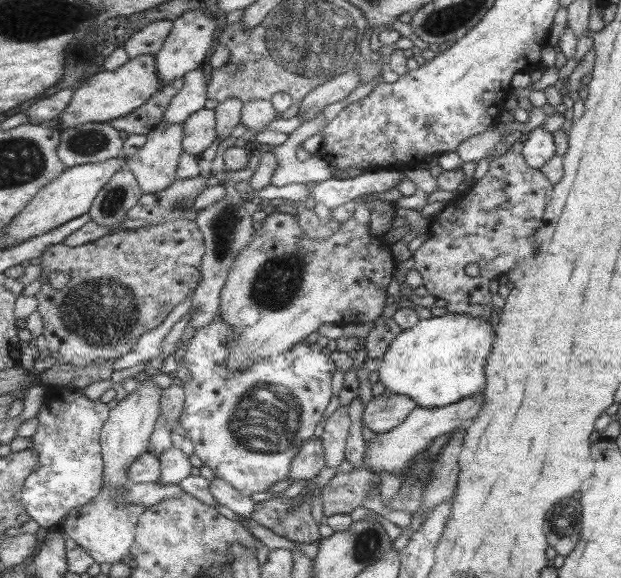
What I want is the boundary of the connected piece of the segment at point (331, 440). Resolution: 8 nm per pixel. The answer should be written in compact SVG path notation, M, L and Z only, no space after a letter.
M340 406L327 418L326 427L320 439L325 447L326 467L337 468L345 460L345 450L350 434L348 407Z

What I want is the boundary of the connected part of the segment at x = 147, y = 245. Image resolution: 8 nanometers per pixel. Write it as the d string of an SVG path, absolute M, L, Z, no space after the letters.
M178 220L177 222L162 222L157 226L145 225L137 230L122 230L112 235L104 235L98 240L89 242L80 246L68 246L64 243L52 244L50 248L42 254L40 265L44 267L42 272L43 279L47 282L52 272L64 272L70 276L70 281L64 288L55 290L52 286L46 286L37 296L40 300L39 312L43 316L44 336L49 342L50 356L53 356L56 362L72 364L76 367L86 367L94 363L102 363L108 359L117 360L120 357L132 352L136 342L140 340L141 334L148 333L149 330L160 326L182 301L186 300L194 290L197 289L201 280L202 257L205 256L205 236L194 220Z

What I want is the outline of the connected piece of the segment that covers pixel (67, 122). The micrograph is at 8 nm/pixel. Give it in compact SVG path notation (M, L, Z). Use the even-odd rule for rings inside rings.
M144 54L138 58L130 58L118 70L103 70L74 90L72 100L60 115L57 116L60 131L74 128L88 122L106 123L118 117L126 116L134 109L140 109L150 97L162 88L162 80L158 78L157 59L154 54Z

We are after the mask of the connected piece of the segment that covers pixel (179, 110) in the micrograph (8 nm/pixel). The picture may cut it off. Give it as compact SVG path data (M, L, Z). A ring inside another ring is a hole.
M198 67L183 76L184 86L181 92L169 103L163 122L166 124L183 124L183 122L200 110L208 98L208 81L204 76L204 68Z

